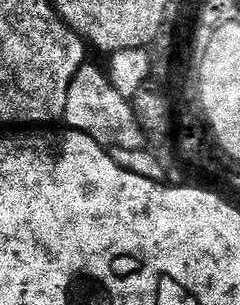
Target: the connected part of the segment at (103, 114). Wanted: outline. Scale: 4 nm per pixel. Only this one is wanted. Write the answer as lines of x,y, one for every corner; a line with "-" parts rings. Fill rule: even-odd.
86,62
78,70
78,74
74,74
74,82
70,82
70,94
66,94
66,110
64,111
63,123
71,131
86,134
90,138
94,138
94,142
98,142
103,148
109,150
121,148
124,152
136,154
146,144
144,132
140,129
140,123
134,114
129,97
118,94
118,90
114,90
114,86
108,81
105,69
103,67
95,68
92,62

